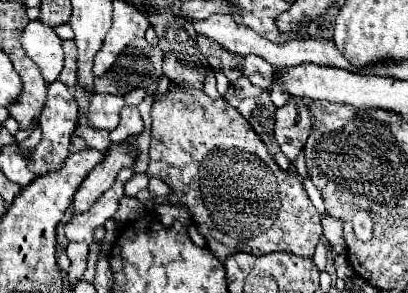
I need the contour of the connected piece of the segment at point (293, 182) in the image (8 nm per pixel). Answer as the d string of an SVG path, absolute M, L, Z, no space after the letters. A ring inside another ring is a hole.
M169 85L167 93L155 91L151 105L151 147L149 147L149 177L163 179L171 189L173 205L185 205L199 227L199 233L207 239L211 253L225 259L231 253L273 253L289 251L301 257L313 257L315 245L321 235L321 217L313 209L303 185L295 175L281 171L269 155L263 141L245 121L245 117L223 99L213 101L203 91L179 89Z

